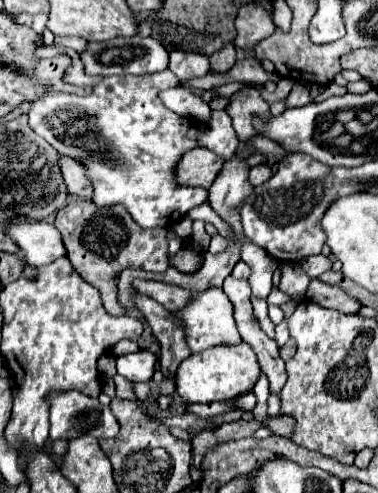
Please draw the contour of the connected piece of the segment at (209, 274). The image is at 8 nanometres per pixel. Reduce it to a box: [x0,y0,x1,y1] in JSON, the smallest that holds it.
[155,240,239,290]

